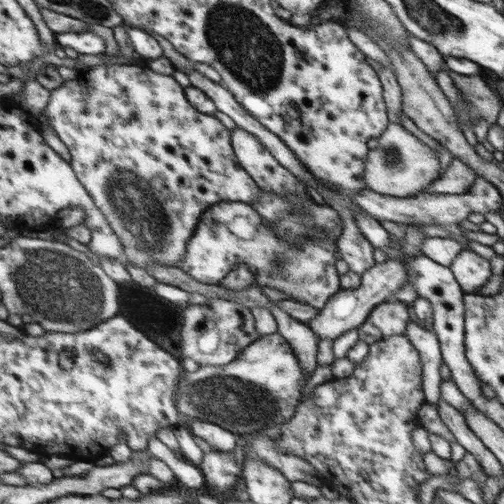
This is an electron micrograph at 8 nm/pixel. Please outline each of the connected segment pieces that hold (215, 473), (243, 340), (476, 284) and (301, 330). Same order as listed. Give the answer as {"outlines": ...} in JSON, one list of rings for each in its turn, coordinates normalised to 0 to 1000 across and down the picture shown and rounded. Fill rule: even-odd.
{"outlines":[[[[433,893],[407,901],[401,931],[411,948],[411,974],[452,976],[474,960],[482,940],[482,925],[468,919],[460,897],[433,899]]],[[[419,593],[413,605],[377,605],[367,623],[361,698],[367,710],[381,710],[401,728],[452,724],[522,669],[502,615],[472,599]]],[[[921,492],[891,530],[923,583],[956,571],[976,544],[972,518],[931,492]]],[[[550,597],[540,599],[540,617],[554,635],[554,659],[560,661],[591,700],[601,732],[609,746],[631,734],[631,690],[635,690],[633,663],[613,645],[571,623]]]]}

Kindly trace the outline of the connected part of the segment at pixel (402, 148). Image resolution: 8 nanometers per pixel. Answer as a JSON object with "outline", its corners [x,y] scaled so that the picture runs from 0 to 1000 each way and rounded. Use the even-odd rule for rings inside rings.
{"outline":[[[780,242],[768,250],[768,258],[748,278],[750,290],[734,302],[722,329],[730,375],[766,389],[810,393],[837,383],[867,355],[873,323],[863,298],[835,288],[829,274],[794,244]]]}

